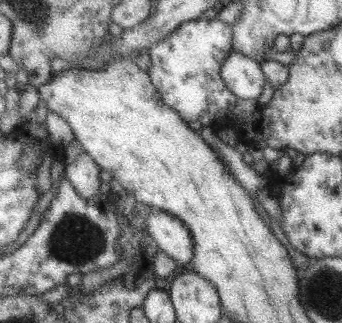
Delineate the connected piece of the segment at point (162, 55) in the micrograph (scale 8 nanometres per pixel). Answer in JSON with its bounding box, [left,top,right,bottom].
[148,17,238,126]

